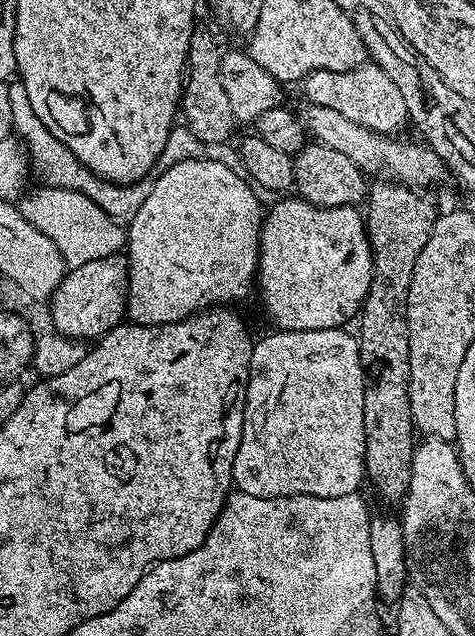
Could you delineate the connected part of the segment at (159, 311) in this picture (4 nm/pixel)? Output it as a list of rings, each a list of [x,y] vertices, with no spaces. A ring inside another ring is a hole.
[[[185,160],[162,169],[158,174],[160,175],[159,177],[156,175],[154,179],[151,180],[151,189],[145,198],[145,202],[141,202],[141,210],[137,210],[137,214],[126,225],[126,319],[132,324],[144,324],[145,326],[172,324],[178,320],[185,319],[186,316],[194,316],[196,312],[202,312],[212,306],[227,306],[232,303],[230,300],[243,300],[250,294],[250,292],[252,295],[253,289],[257,284],[257,273],[259,271],[259,231],[263,228],[265,208],[262,208],[262,206],[259,205],[260,193],[252,187],[249,183],[248,177],[240,174],[236,169],[225,166],[216,160]]]

